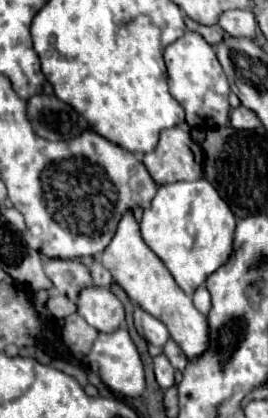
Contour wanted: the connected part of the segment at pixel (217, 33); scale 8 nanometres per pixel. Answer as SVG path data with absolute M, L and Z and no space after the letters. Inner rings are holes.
M185 17L185 25L187 25L189 31L195 31L195 33L203 35L205 41L211 43L211 45L217 45L217 43L221 43L221 39L225 39L225 33L219 25L201 25L201 23L197 23L189 17Z

